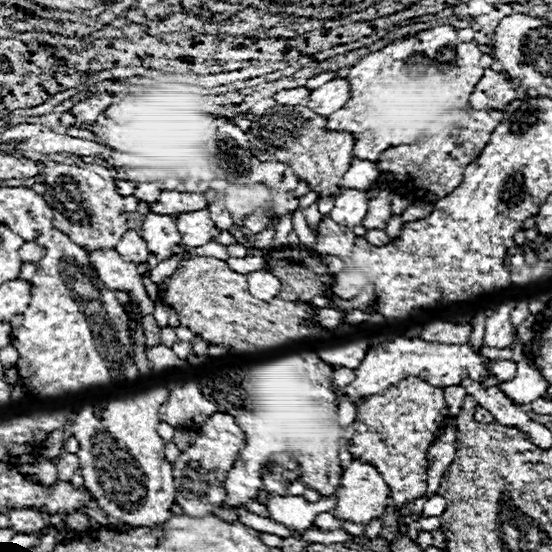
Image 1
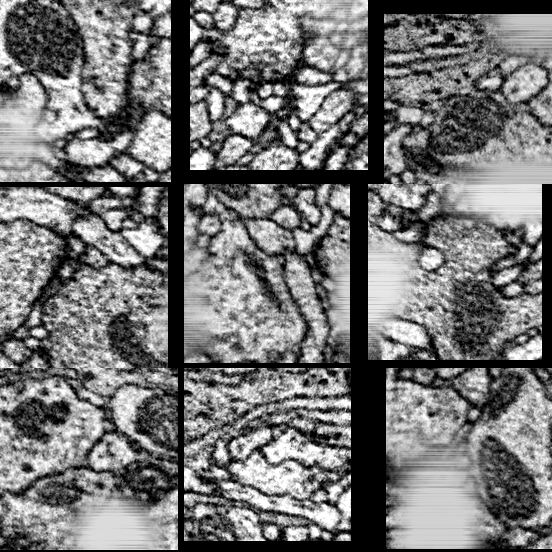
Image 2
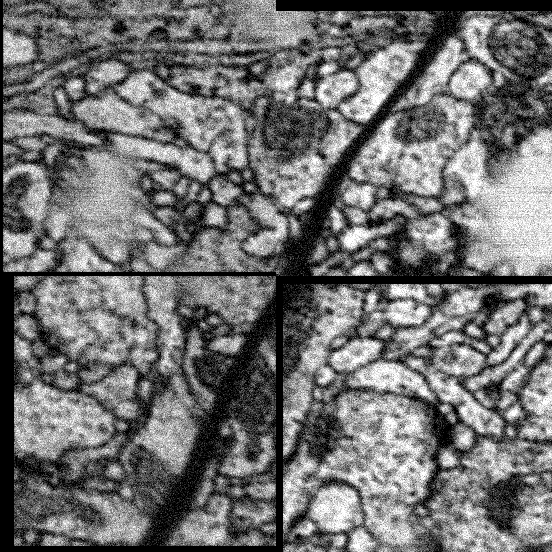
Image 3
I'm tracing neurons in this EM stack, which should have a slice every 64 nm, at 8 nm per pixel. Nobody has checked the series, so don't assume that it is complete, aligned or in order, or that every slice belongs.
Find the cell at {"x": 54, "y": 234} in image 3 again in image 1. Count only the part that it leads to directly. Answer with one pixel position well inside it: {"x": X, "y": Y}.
{"x": 32, "y": 252}

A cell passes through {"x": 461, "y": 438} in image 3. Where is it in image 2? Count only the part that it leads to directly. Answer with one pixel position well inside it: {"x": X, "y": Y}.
{"x": 92, "y": 258}

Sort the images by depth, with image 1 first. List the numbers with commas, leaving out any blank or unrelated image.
1, 2, 3

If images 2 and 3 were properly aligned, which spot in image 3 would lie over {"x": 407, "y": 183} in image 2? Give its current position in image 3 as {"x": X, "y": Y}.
{"x": 242, "y": 180}

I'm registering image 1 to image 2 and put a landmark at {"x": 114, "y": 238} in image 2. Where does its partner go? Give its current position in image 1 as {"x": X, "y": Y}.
{"x": 491, "y": 388}

